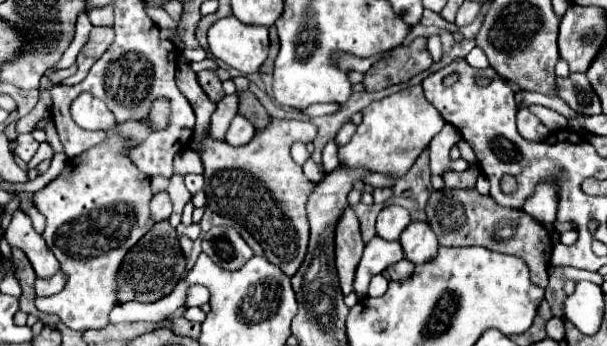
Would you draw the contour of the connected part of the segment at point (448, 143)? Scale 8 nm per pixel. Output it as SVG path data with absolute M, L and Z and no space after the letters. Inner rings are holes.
M445 124L445 128L431 140L429 144L429 158L431 174L443 176L445 172L461 172L467 170L469 164L465 160L451 160L449 150L461 140L457 130L451 124Z

